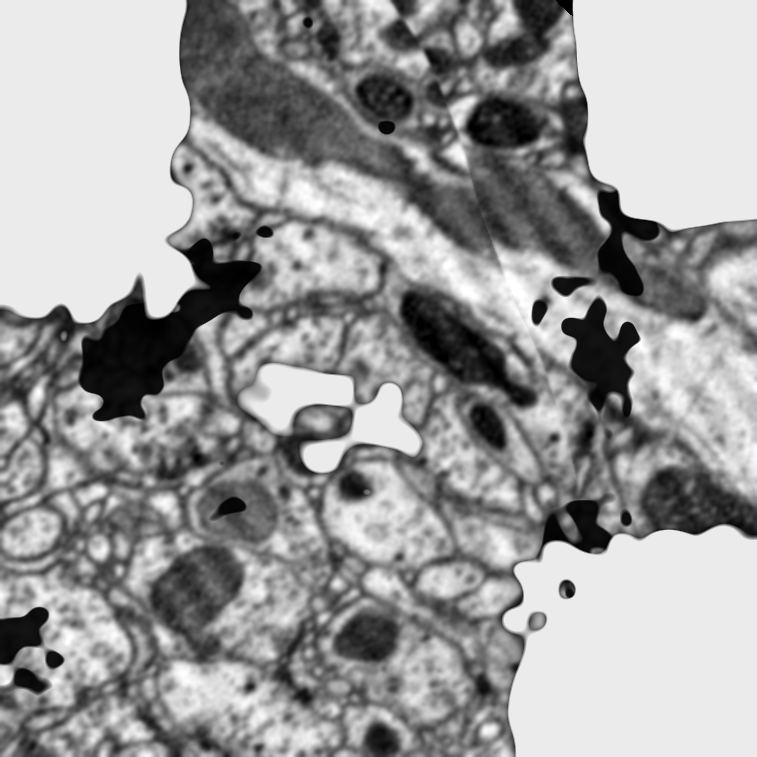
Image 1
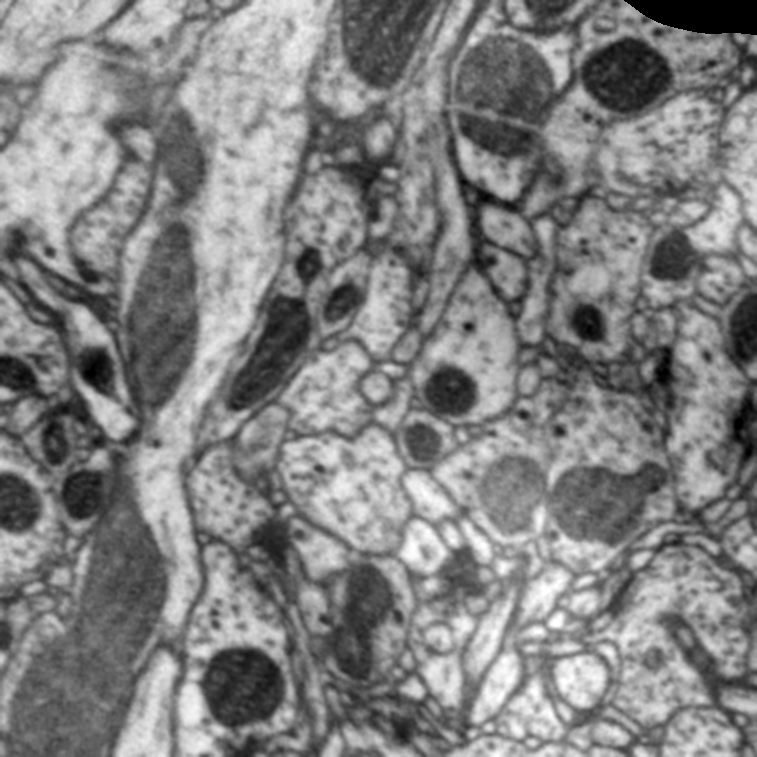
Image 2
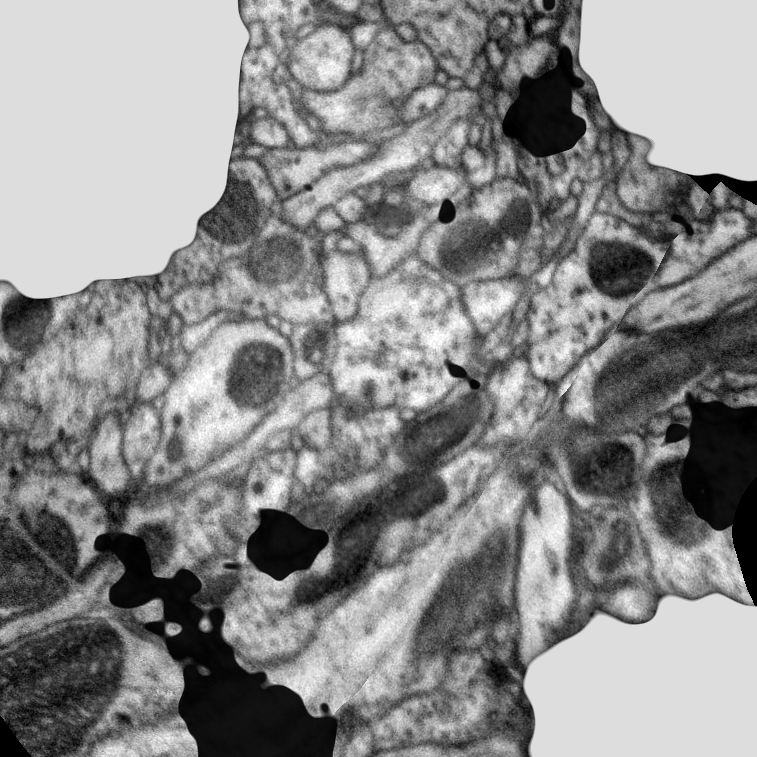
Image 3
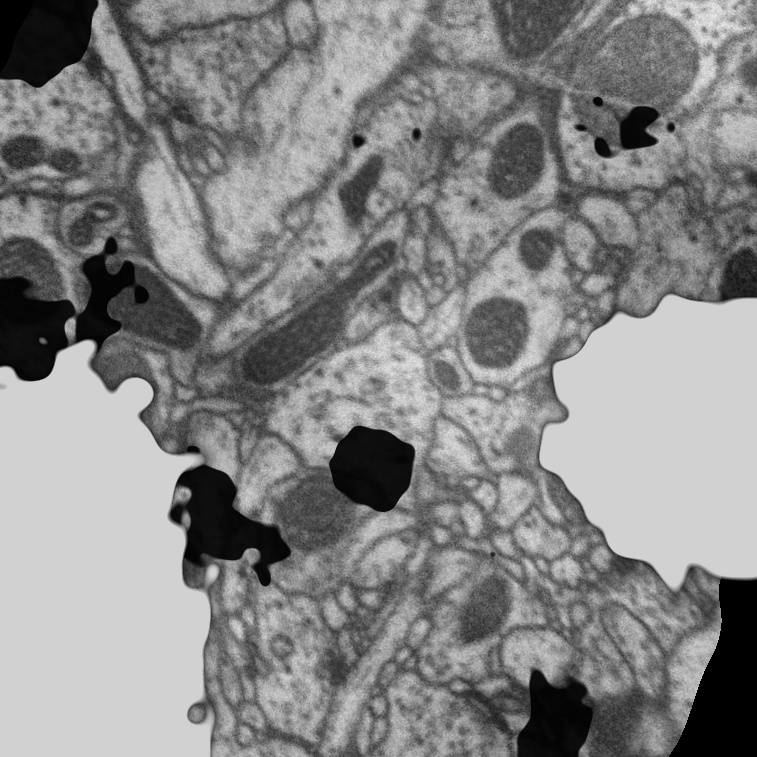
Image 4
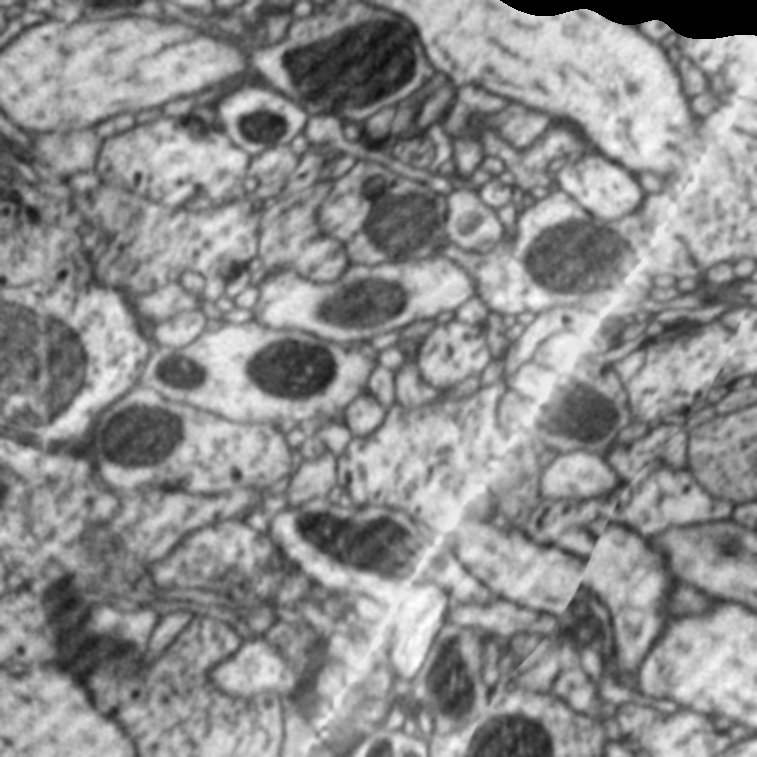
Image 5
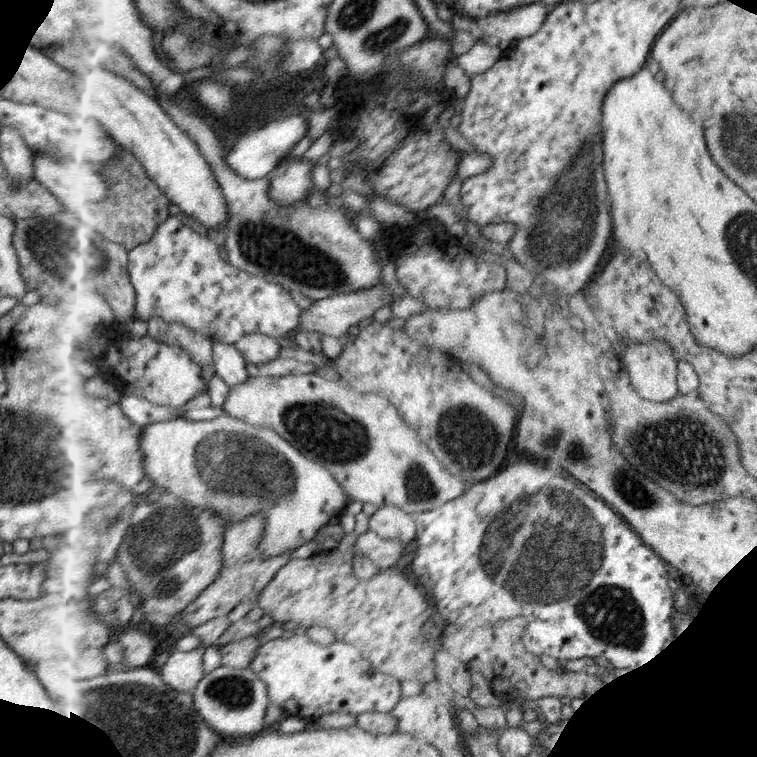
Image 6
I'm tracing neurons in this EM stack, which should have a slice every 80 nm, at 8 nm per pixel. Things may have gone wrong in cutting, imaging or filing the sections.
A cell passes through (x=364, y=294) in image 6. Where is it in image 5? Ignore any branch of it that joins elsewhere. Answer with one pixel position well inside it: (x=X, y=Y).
(x=316, y=479)

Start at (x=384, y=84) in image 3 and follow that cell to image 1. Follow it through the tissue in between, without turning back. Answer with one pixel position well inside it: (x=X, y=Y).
(x=22, y=471)

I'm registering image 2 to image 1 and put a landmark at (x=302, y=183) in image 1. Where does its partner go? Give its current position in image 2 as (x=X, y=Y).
(x=174, y=538)

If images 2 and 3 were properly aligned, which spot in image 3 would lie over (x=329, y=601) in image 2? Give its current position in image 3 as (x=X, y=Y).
(x=502, y=262)

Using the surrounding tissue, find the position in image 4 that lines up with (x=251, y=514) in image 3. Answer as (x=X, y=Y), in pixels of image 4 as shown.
(x=444, y=227)

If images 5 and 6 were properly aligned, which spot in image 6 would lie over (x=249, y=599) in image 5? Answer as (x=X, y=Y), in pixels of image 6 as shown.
(x=433, y=225)

